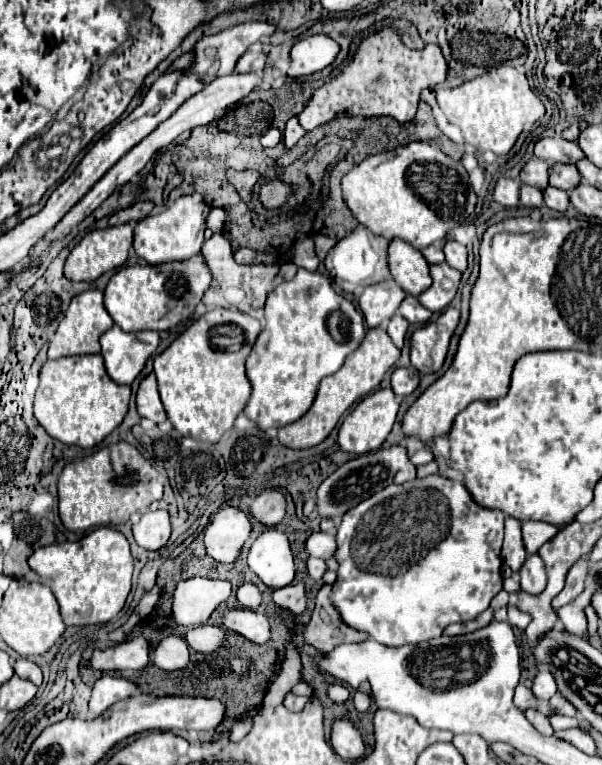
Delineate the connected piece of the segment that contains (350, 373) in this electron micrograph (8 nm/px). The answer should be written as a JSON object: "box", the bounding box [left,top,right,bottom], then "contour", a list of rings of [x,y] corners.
{"box":[278,326,400,448],"contour":[[[380,326],[378,328],[368,328],[362,344],[352,354],[346,356],[342,368],[338,372],[322,378],[312,408],[300,420],[280,428],[278,430],[278,440],[288,448],[312,448],[312,446],[320,444],[332,432],[332,428],[338,424],[340,416],[356,400],[370,394],[382,382],[384,374],[396,364],[398,358],[400,358],[400,350],[394,348],[394,342],[386,334],[386,330],[380,328]]]}

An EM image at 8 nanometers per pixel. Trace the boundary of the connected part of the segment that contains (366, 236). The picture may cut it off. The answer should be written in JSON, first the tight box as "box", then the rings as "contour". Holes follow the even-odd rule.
{"box":[324,224,388,292],"contour":[[[362,224],[358,228],[354,228],[354,232],[350,232],[348,236],[344,236],[326,256],[324,264],[330,272],[332,282],[342,288],[344,292],[354,292],[356,288],[364,288],[370,284],[378,284],[382,282],[382,278],[388,274],[388,264],[386,264],[386,248],[388,248],[388,240],[374,236],[372,232],[368,232],[368,228],[364,228]],[[338,272],[338,278],[334,278],[334,274]]]}

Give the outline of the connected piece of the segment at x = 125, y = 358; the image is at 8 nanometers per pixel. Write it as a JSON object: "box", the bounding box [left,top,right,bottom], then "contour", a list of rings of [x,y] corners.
{"box":[100,324,158,384],"contour":[[[114,324],[100,336],[108,376],[116,384],[132,384],[150,354],[158,348],[158,342],[158,332],[124,332]]]}

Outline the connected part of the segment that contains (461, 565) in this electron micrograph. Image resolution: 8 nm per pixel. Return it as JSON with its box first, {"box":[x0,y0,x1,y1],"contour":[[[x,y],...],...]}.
{"box":[332,474,504,646],"contour":[[[432,474],[426,478],[416,478],[406,484],[392,484],[388,488],[384,488],[382,492],[376,492],[374,496],[366,498],[358,506],[350,508],[350,512],[346,512],[346,516],[342,518],[342,524],[340,524],[338,536],[336,536],[336,540],[338,540],[336,560],[340,562],[340,568],[338,568],[338,580],[332,586],[332,600],[338,608],[338,612],[342,612],[342,618],[346,620],[346,624],[352,624],[352,628],[358,628],[358,630],[370,634],[376,642],[380,642],[384,646],[418,644],[418,642],[424,642],[430,638],[438,638],[448,624],[468,622],[474,616],[478,616],[480,612],[484,612],[488,608],[490,600],[502,590],[502,574],[500,574],[502,538],[504,538],[504,514],[488,512],[486,508],[474,504],[472,496],[466,492],[466,488],[460,482],[452,482],[440,474]]]}

